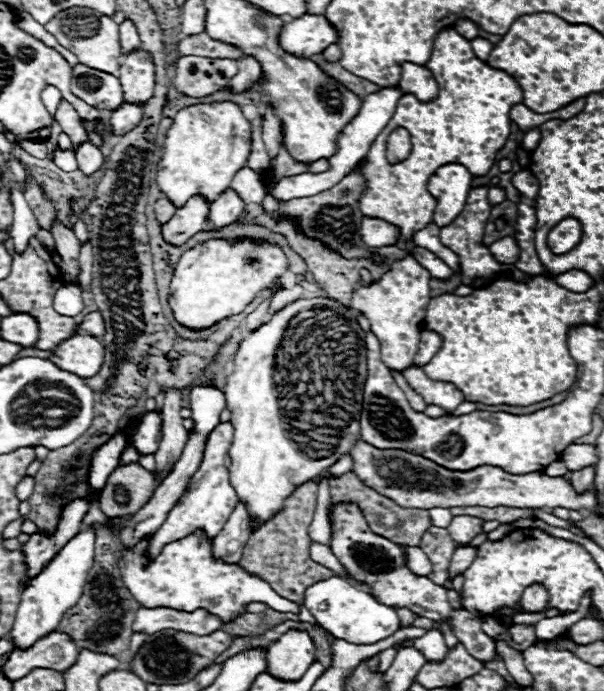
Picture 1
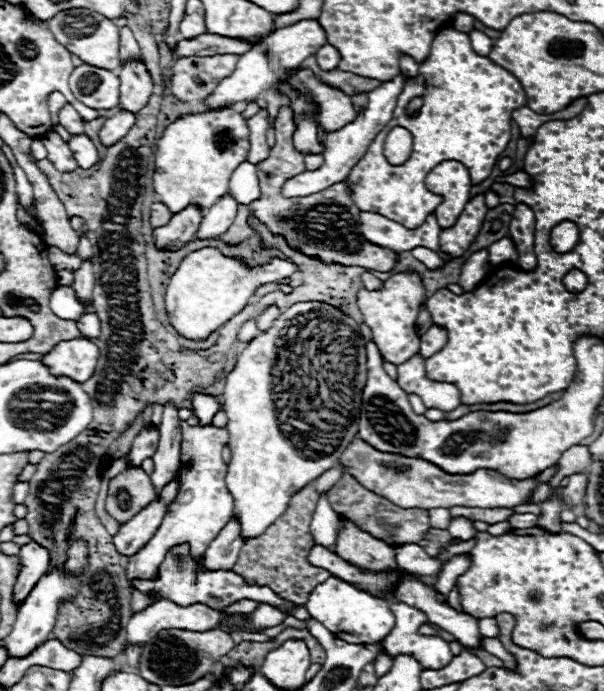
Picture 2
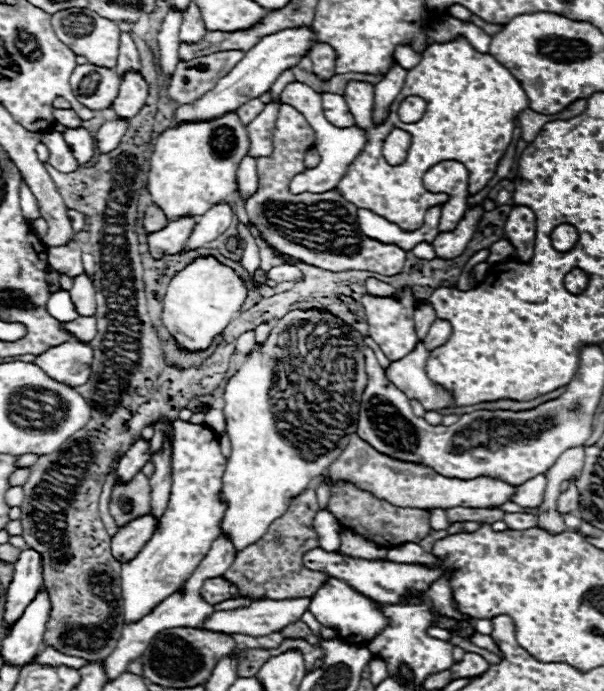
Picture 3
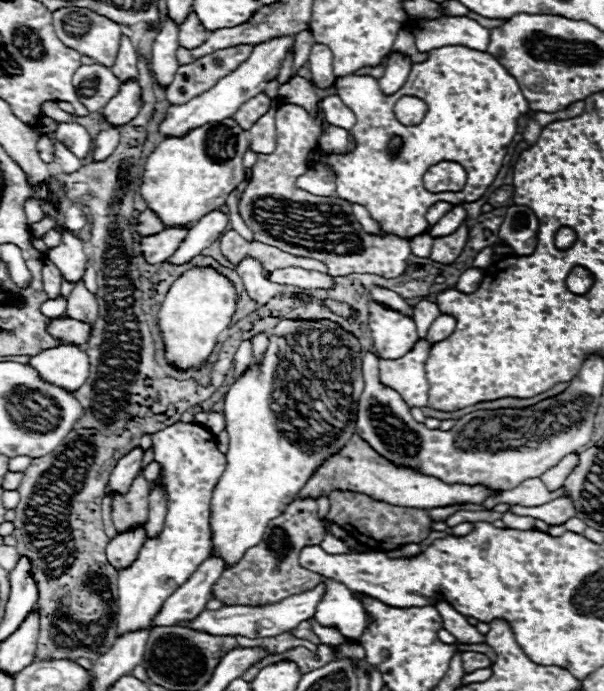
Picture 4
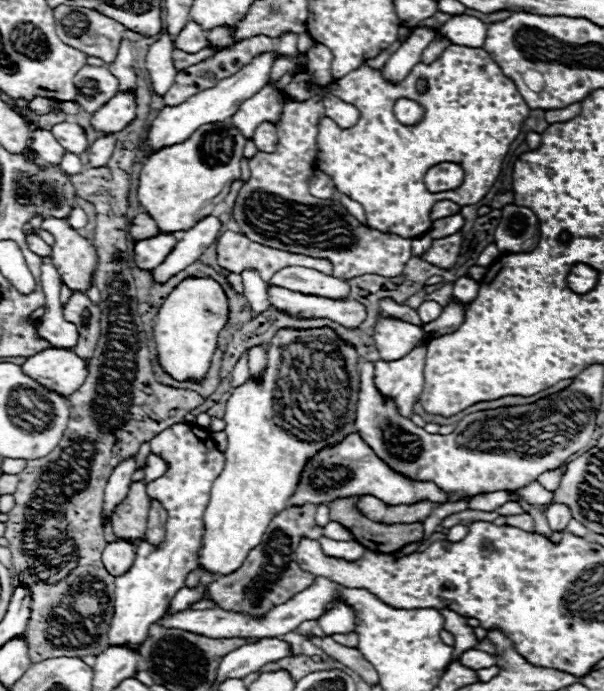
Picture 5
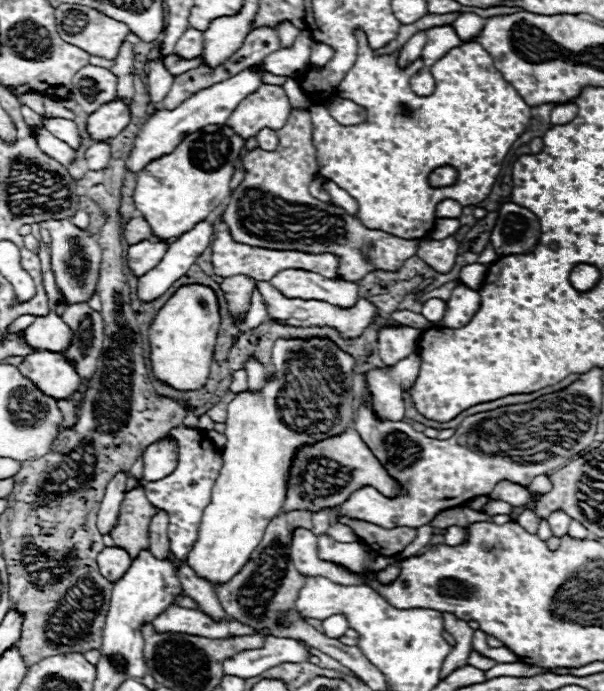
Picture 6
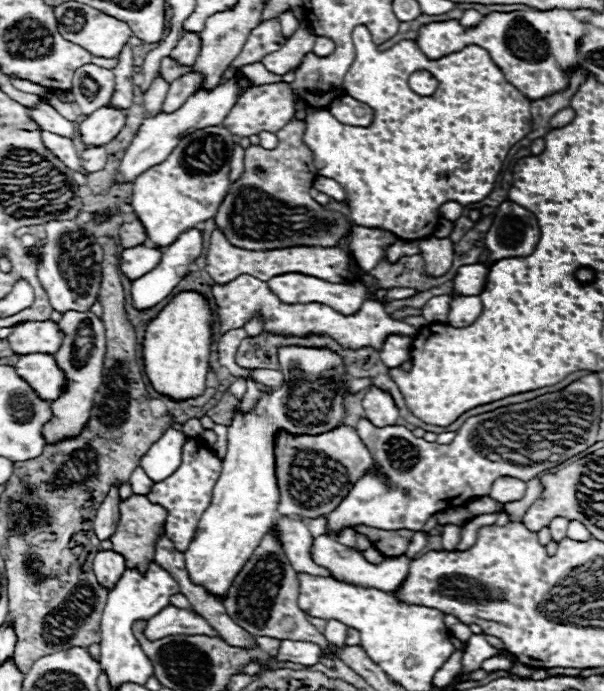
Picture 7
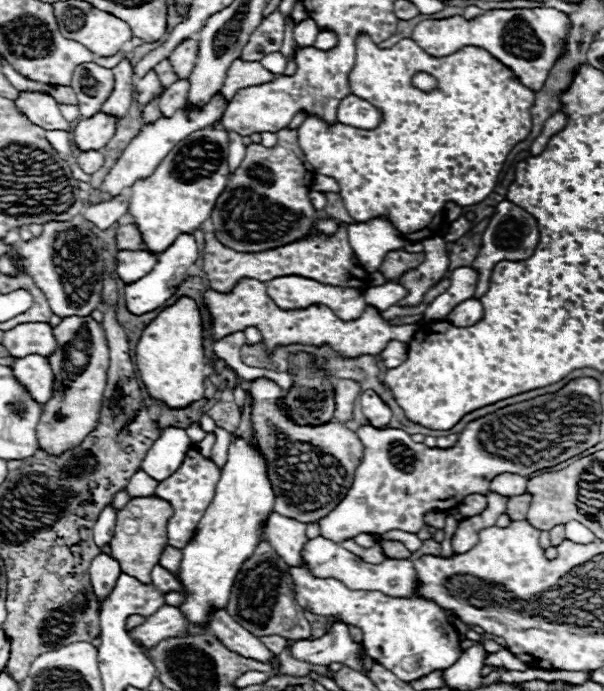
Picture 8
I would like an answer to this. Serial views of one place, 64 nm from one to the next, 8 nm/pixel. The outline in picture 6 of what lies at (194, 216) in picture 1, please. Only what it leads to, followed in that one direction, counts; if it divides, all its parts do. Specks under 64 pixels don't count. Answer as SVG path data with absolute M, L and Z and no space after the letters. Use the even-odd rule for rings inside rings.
M144 240L132 244L128 248L128 266L134 270L136 276L142 276L164 258L166 250L168 250L168 242L162 240Z

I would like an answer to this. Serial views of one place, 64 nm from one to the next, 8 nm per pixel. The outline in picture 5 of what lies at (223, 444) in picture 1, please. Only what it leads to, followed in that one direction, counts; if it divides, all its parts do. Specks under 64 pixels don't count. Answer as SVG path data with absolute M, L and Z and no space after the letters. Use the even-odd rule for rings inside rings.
M180 422L160 432L150 440L152 454L160 454L168 462L168 472L146 484L146 490L152 498L160 500L168 512L166 520L166 538L160 546L140 542L136 550L136 560L128 572L116 578L116 602L114 618L110 624L108 640L110 644L136 644L144 642L148 626L164 616L172 596L184 586L184 578L200 568L198 552L202 548L204 536L204 510L210 500L210 488L214 480L224 470L224 454L216 448L212 436L200 426Z

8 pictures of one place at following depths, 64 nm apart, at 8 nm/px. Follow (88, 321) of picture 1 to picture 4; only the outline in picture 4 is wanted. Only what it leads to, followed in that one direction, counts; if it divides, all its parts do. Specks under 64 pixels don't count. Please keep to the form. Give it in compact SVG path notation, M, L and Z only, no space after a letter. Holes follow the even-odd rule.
M58 318L58 320L52 320L48 332L54 336L54 338L60 338L64 340L64 344L78 344L82 346L84 342L90 340L90 326L86 322L80 322L80 320L64 320L64 318Z

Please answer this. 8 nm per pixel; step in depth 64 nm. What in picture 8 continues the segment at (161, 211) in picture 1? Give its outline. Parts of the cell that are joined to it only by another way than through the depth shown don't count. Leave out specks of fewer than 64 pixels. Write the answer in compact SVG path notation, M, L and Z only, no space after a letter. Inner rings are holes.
M124 224L116 230L116 242L120 250L142 250L142 236L136 224Z

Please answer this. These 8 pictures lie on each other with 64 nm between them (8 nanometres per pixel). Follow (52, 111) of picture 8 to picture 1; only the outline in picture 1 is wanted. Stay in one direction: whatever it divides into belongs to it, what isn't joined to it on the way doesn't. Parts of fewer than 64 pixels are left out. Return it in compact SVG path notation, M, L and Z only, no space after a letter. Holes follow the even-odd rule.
M84 142L84 144L80 146L80 150L76 152L76 160L78 160L78 168L80 168L86 176L98 172L98 170L104 166L104 154L102 154L96 146L92 146L90 142Z

